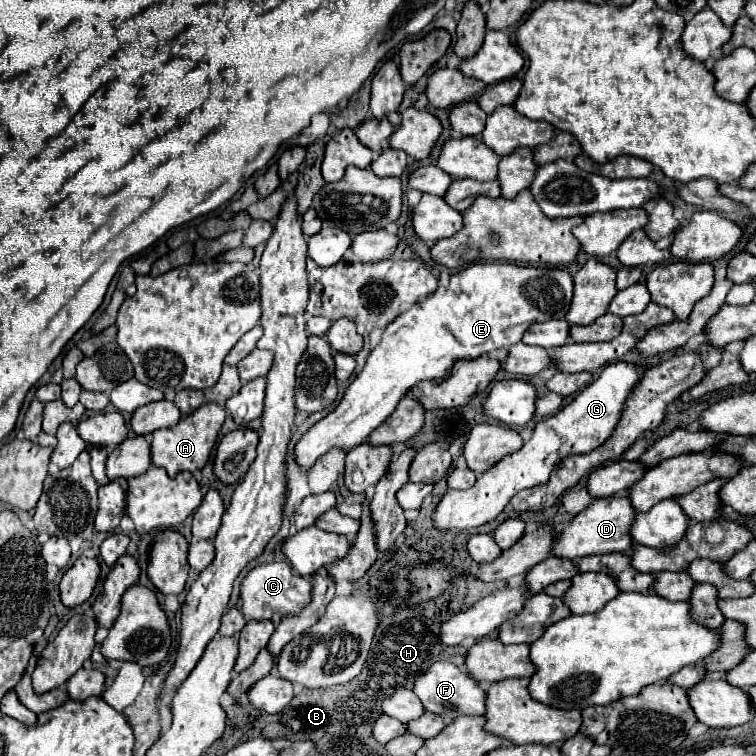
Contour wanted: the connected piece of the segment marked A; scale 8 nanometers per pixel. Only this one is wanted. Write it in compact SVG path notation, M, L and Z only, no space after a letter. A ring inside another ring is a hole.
M207 403L203 407L199 407L197 411L193 411L191 415L183 417L175 427L167 427L167 429L157 429L153 433L153 443L151 443L151 461L157 467L163 467L167 471L169 477L181 473L181 471L197 471L203 469L203 465L207 463L211 449L215 447L219 429L225 421L225 411L221 405L217 403Z

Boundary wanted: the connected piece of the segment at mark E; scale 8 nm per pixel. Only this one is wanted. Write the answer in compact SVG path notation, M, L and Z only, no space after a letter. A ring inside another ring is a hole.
M473 263L467 269L453 273L449 279L449 285L437 287L437 291L433 293L433 299L425 299L413 305L407 313L399 315L393 323L389 323L389 327L381 335L381 341L369 353L363 371L347 387L339 407L319 423L315 423L297 443L295 453L297 453L299 465L313 467L313 463L333 447L349 451L365 443L369 433L387 421L387 417L395 411L399 399L417 381L443 379L453 369L453 363L459 359L475 359L493 349L503 349L503 347L509 349L511 345L521 341L525 329L531 323L565 319L571 299L573 299L573 281L565 269L547 269L547 267L535 269L535 267L521 267L513 263ZM527 291L537 291L537 303L527 297Z

